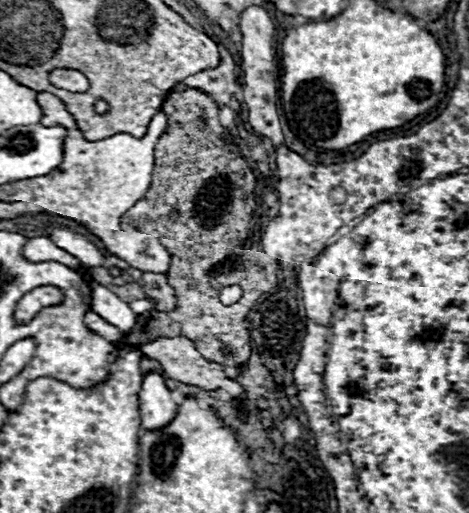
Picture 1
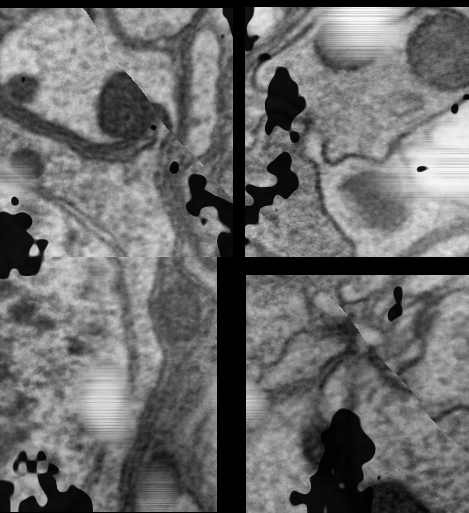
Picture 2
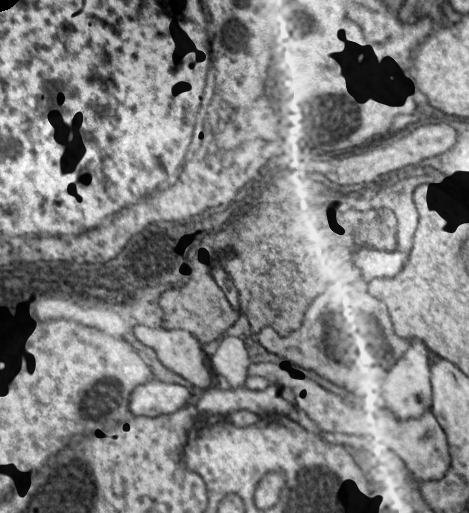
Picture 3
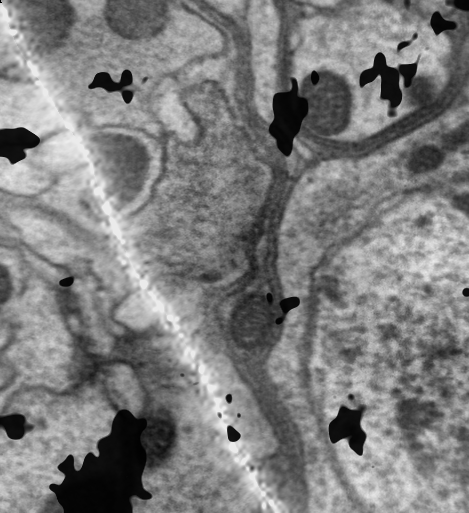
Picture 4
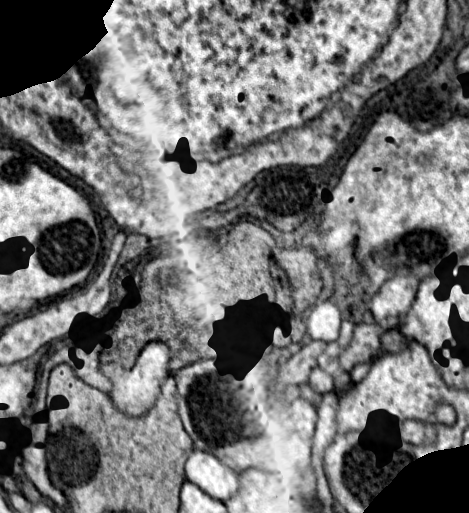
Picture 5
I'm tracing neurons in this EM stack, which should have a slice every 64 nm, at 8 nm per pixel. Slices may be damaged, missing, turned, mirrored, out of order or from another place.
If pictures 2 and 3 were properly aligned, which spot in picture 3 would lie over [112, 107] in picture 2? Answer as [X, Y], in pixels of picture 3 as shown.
[320, 109]

